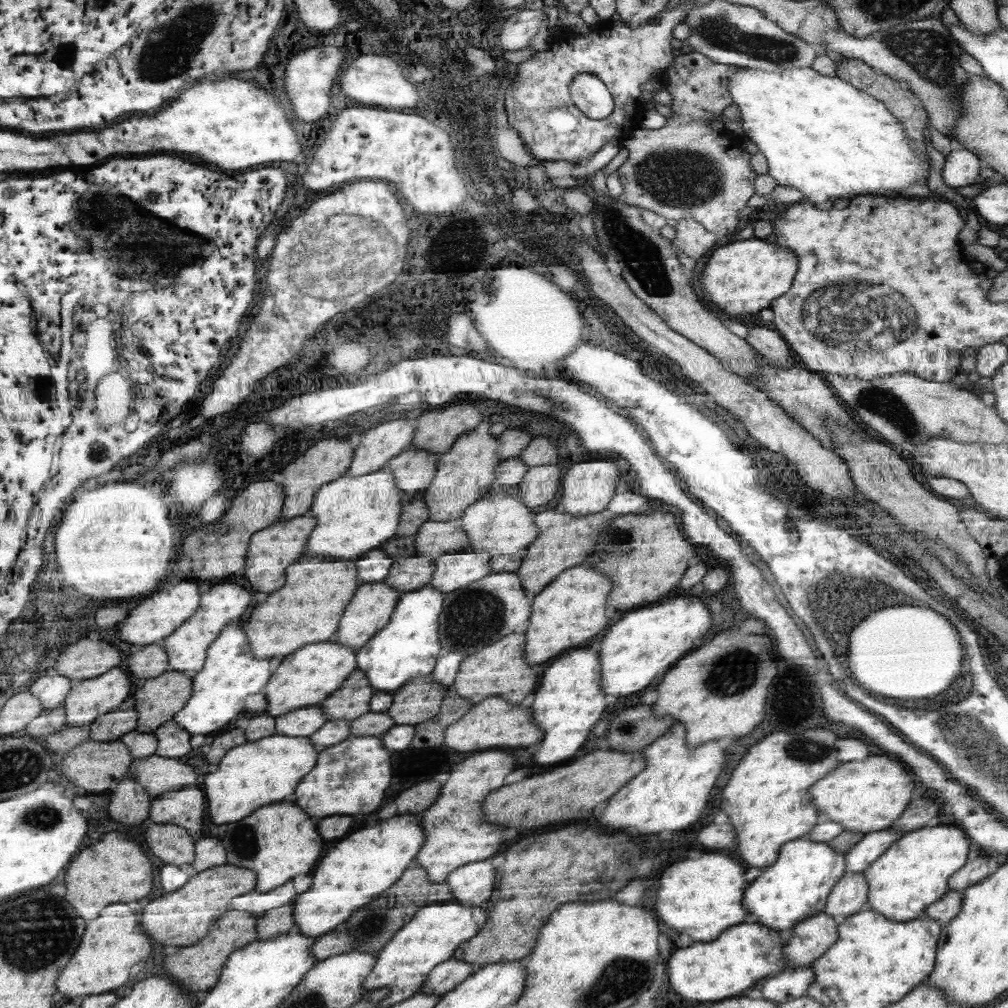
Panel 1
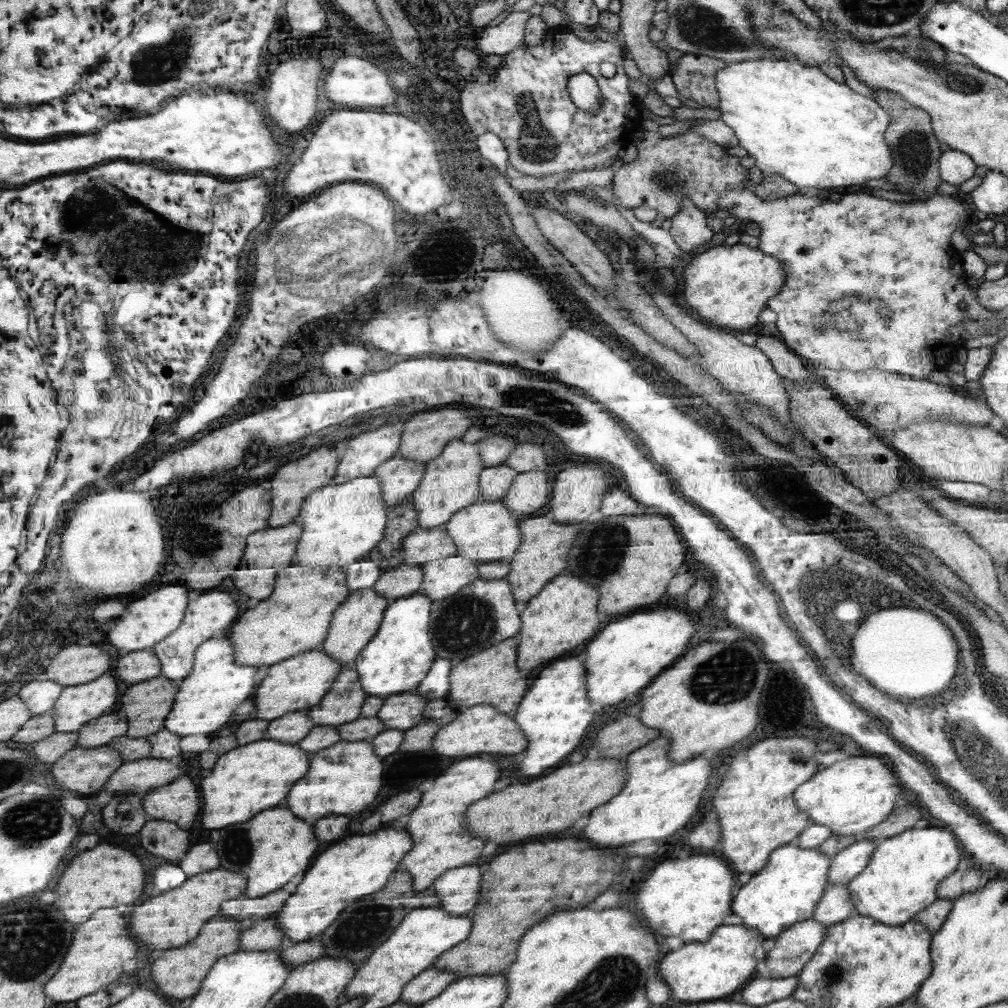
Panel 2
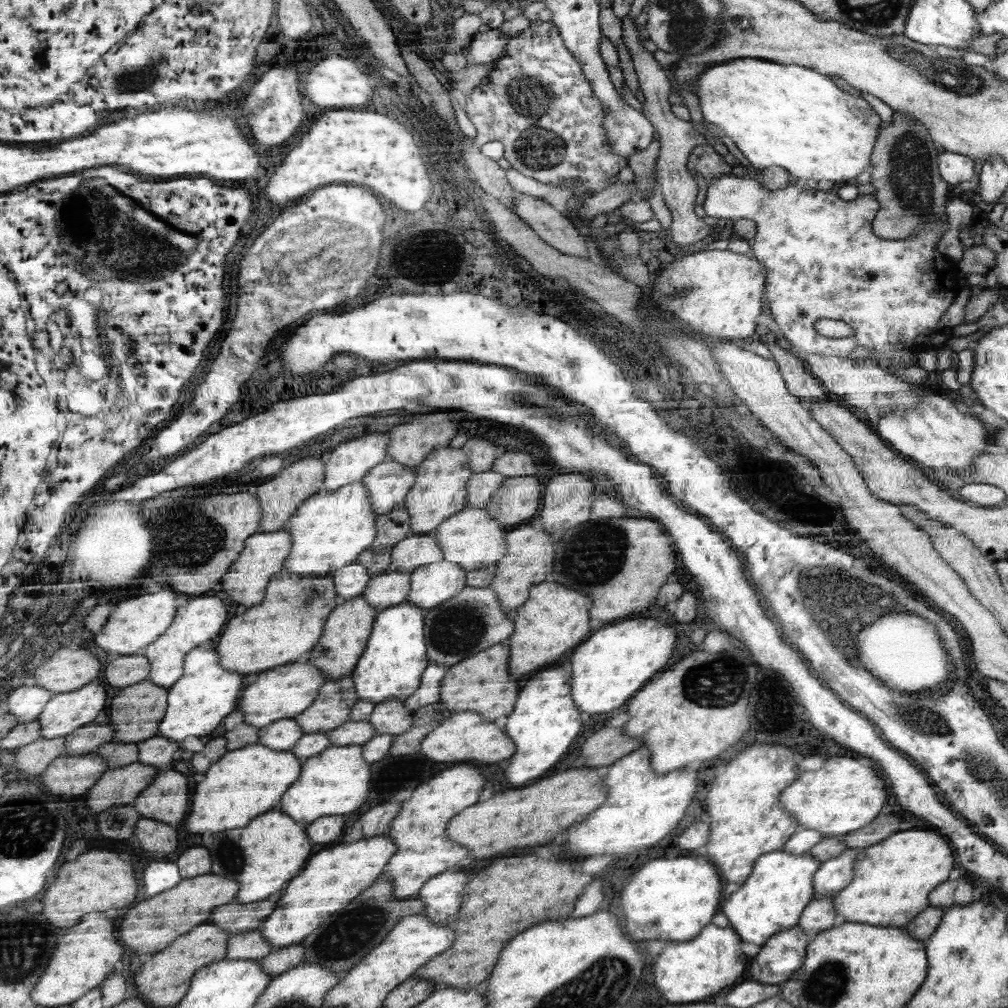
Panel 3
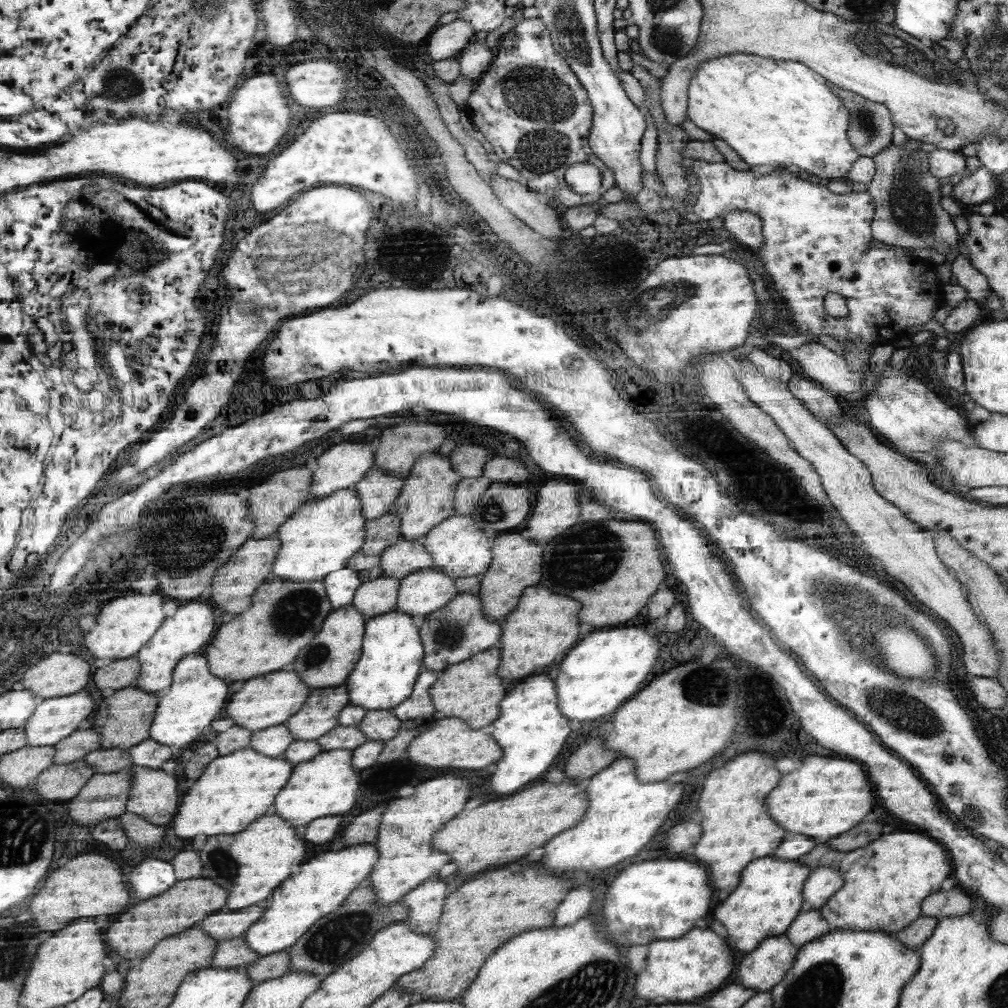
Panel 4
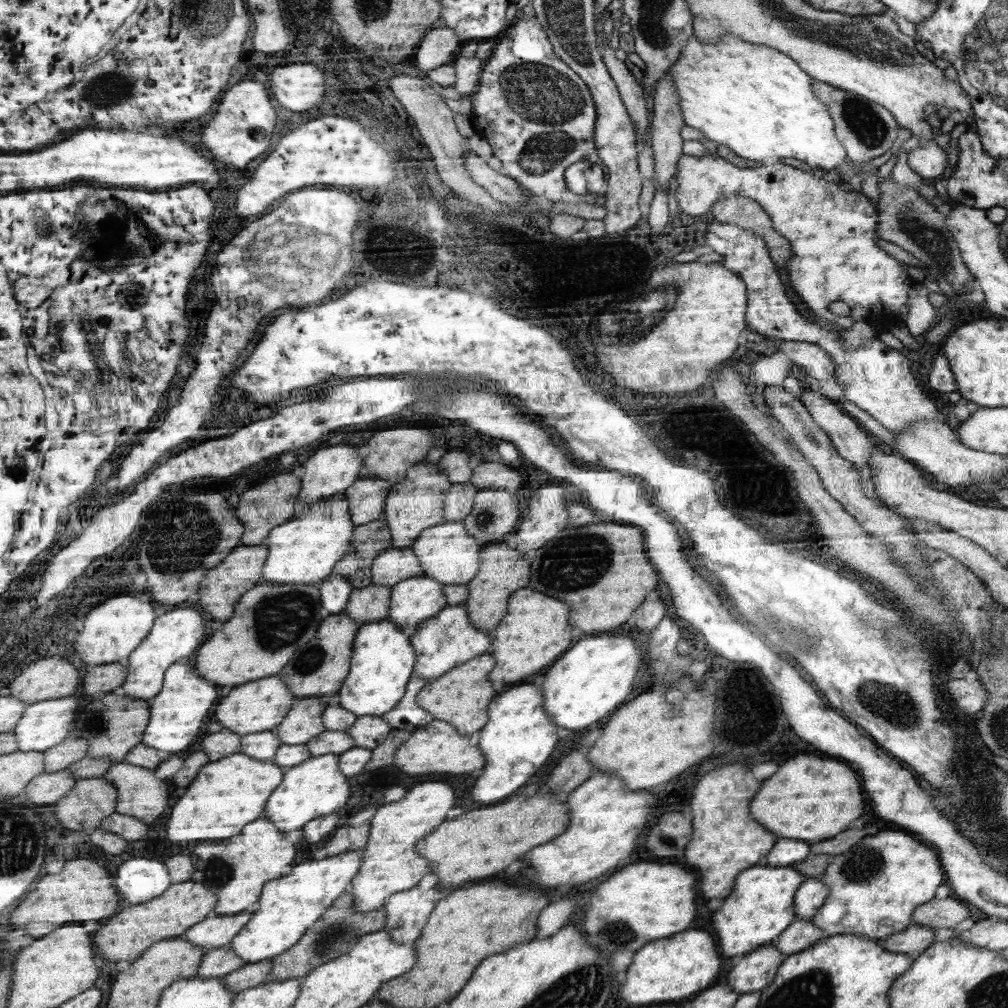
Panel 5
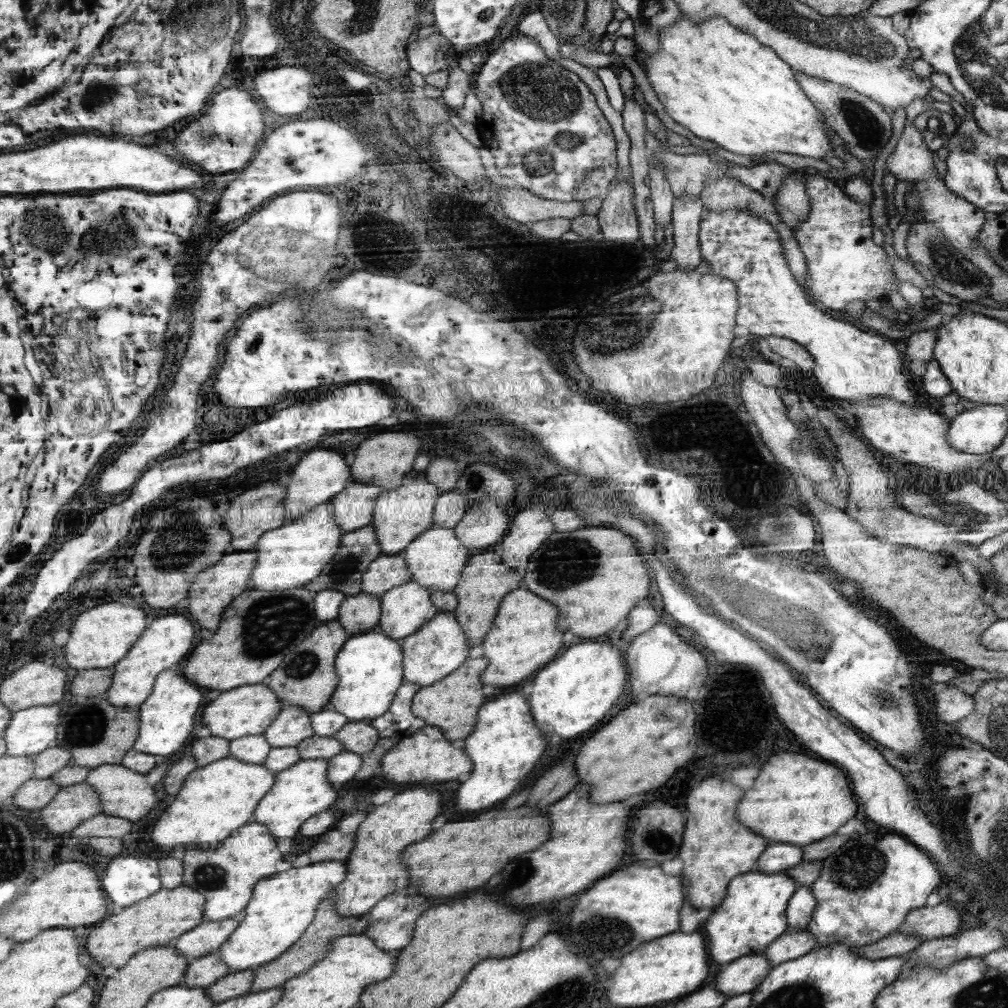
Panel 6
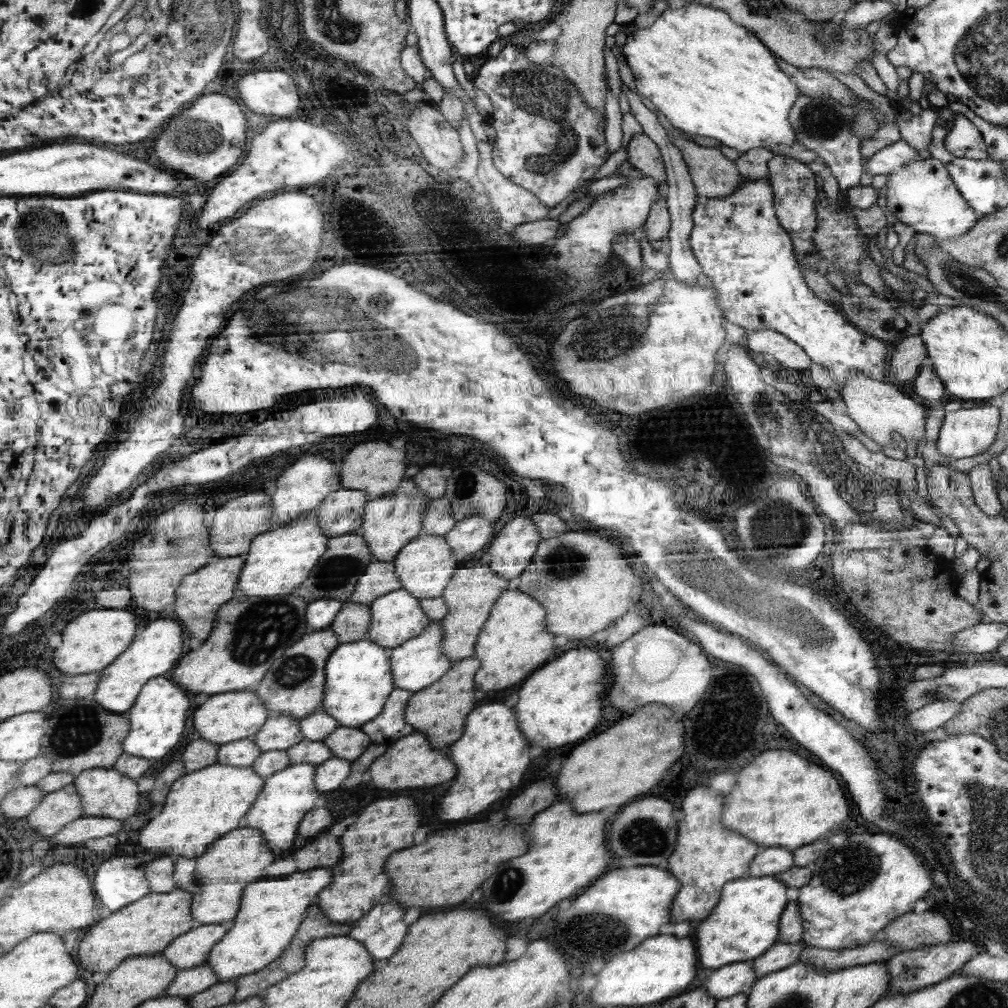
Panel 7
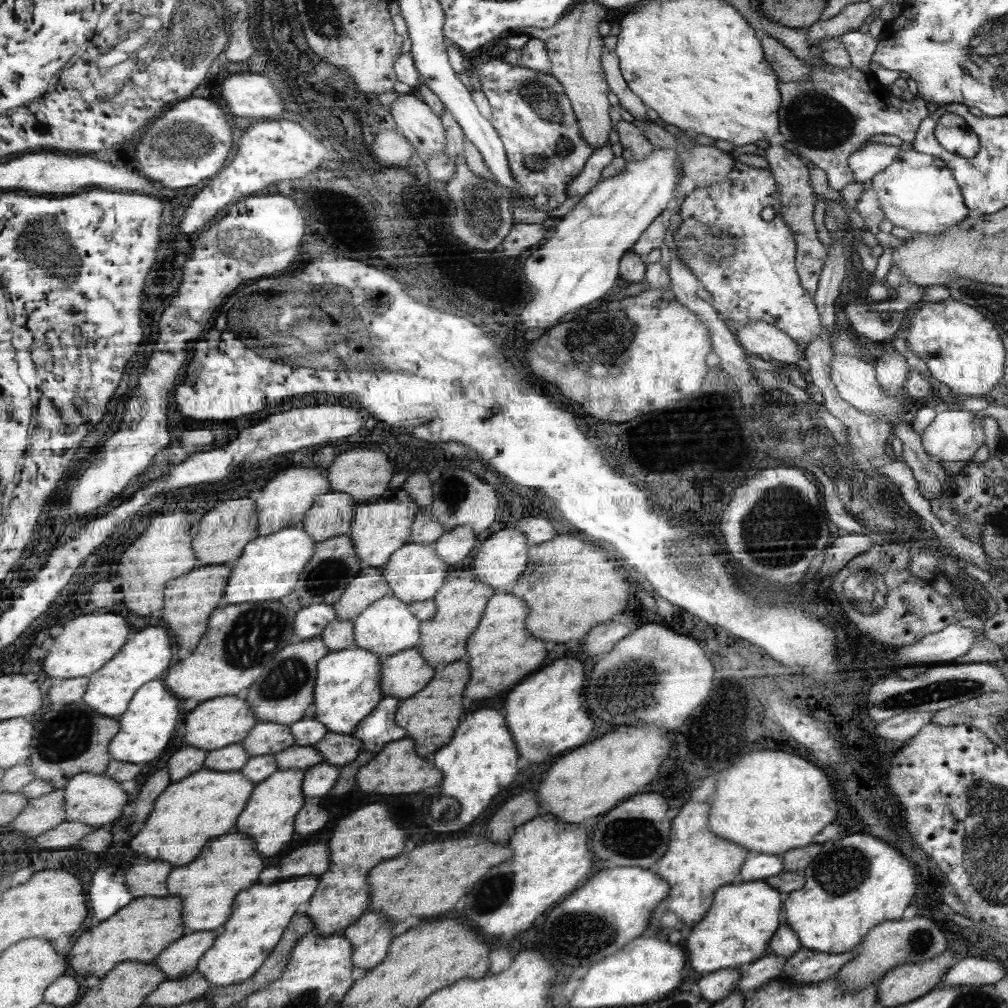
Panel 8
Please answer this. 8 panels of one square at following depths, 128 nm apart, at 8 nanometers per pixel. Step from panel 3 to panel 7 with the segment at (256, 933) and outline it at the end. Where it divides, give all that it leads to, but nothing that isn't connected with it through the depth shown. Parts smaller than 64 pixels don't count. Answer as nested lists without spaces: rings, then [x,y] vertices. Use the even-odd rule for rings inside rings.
[[[205,963],[196,968],[180,970],[164,995],[174,996],[174,998],[189,998],[203,990],[208,990],[210,986],[214,986],[218,982],[218,976],[214,974],[214,970]]]

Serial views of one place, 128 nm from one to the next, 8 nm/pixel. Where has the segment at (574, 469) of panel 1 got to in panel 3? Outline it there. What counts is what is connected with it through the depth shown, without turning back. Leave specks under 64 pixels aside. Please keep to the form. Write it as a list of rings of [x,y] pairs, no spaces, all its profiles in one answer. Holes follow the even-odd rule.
[[[566,473],[550,478],[542,495],[539,528],[558,534],[590,520],[592,482],[586,474]]]

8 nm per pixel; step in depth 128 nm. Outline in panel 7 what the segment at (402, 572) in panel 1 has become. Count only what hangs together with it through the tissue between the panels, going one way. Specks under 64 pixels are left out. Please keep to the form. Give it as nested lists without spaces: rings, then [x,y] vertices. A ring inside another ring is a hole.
[[[346,602],[331,624],[331,630],[340,644],[359,642],[370,627],[370,606]]]

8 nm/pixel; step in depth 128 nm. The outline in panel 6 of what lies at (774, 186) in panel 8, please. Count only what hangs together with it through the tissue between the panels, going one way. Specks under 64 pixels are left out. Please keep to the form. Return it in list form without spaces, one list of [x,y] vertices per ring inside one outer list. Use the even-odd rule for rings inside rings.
[[[708,210],[708,216],[706,216],[699,225],[698,238],[700,240],[702,258],[710,264],[711,272],[721,275],[722,278],[728,278],[737,284],[740,302],[740,310],[737,314],[738,326],[746,326],[748,332],[756,334],[756,336],[779,336],[794,340],[794,342],[798,342],[800,346],[804,346],[807,352],[813,357],[814,370],[812,370],[811,373],[816,376],[816,380],[818,381],[818,384],[822,386],[822,390],[824,390],[825,394],[828,395],[828,398],[836,399],[847,407],[850,404],[858,403],[858,401],[874,401],[874,399],[878,399],[878,397],[896,399],[896,401],[902,401],[902,403],[914,407],[914,404],[916,404],[916,396],[914,396],[914,392],[910,390],[910,380],[908,380],[908,376],[904,374],[904,362],[902,362],[902,354],[900,354],[900,350],[898,350],[898,348],[896,348],[896,346],[894,346],[894,344],[883,335],[875,334],[861,326],[856,327],[854,324],[846,322],[846,320],[832,318],[830,314],[826,314],[826,312],[822,312],[820,308],[816,308],[816,306],[812,304],[812,296],[808,296],[808,292],[804,290],[804,284],[800,286],[800,284],[798,284],[799,279],[793,274],[793,271],[789,269],[789,261],[785,257],[784,253],[784,242],[782,242],[781,235],[778,234],[778,231],[774,229],[772,225],[770,225],[766,220],[757,218],[755,214],[751,214],[751,212],[747,212],[747,210],[724,210],[723,212]]]

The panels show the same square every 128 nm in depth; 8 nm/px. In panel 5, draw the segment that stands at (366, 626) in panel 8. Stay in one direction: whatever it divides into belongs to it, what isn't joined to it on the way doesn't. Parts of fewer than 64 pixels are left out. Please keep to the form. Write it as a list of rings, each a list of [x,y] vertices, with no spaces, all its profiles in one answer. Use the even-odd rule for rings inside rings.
[[[427,577],[408,578],[391,587],[390,610],[387,618],[396,622],[402,631],[436,617],[449,603],[443,592],[444,584]]]

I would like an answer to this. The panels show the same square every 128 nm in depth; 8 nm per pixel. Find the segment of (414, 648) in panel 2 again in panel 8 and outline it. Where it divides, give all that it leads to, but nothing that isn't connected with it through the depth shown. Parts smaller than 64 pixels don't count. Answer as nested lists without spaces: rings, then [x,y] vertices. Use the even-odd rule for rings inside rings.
[[[358,646],[329,652],[317,665],[315,704],[310,715],[320,720],[330,732],[352,735],[357,724],[382,700],[382,680],[380,655]]]

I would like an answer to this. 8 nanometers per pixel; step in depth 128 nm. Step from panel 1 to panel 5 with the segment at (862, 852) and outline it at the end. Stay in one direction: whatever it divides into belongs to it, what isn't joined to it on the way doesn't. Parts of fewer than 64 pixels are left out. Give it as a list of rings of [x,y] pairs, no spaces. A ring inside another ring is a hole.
[[[822,877],[808,878],[796,894],[796,914],[798,919],[811,920],[815,912],[824,904],[830,888],[822,882]]]

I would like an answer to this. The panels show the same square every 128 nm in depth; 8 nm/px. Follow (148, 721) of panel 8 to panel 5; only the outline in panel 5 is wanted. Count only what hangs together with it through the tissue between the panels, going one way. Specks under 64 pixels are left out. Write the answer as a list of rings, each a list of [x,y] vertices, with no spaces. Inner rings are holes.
[[[193,661],[175,662],[165,672],[165,688],[149,702],[150,720],[145,730],[144,743],[164,752],[186,750],[202,732],[202,718],[208,716],[216,700],[216,688],[203,677]]]

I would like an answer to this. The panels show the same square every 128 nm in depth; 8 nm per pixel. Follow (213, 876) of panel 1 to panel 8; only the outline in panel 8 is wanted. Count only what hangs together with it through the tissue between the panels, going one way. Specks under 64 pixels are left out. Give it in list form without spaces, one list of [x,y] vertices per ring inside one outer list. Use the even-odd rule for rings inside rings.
[[[178,896],[138,897],[124,905],[118,914],[84,932],[68,954],[70,968],[81,976],[102,978],[122,962],[153,963],[173,942],[188,932]]]

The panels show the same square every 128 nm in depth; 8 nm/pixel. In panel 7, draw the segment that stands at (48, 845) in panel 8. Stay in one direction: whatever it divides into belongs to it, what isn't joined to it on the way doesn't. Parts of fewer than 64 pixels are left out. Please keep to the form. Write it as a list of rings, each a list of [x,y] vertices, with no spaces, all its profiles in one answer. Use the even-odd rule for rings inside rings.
[[[82,816],[66,824],[52,840],[54,840],[54,844],[72,846],[74,842],[80,844],[80,842],[91,838],[102,838],[106,835],[116,834],[122,828],[122,824],[123,821],[111,818]]]

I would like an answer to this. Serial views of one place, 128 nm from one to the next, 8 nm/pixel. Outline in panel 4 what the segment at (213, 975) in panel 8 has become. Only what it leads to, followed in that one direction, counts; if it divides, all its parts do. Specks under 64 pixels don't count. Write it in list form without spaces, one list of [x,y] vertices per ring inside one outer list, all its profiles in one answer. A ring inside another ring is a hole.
[[[356,844],[320,854],[320,860],[312,858],[310,862],[306,861],[301,866],[302,872],[295,874],[294,878],[286,878],[286,882],[274,890],[273,896],[264,904],[265,912],[261,920],[242,936],[244,942],[260,957],[281,953],[296,945],[298,939],[318,920],[340,909],[354,889],[370,880],[379,858],[381,852],[375,844]]]

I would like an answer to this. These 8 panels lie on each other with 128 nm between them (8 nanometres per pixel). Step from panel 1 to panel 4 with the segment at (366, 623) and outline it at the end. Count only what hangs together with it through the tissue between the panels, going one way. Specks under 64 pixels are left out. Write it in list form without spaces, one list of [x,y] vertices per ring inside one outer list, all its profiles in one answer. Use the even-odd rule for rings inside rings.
[[[355,605],[334,609],[325,618],[313,642],[301,650],[300,656],[294,661],[293,670],[302,676],[311,690],[344,685],[361,658],[366,624],[368,618]]]

